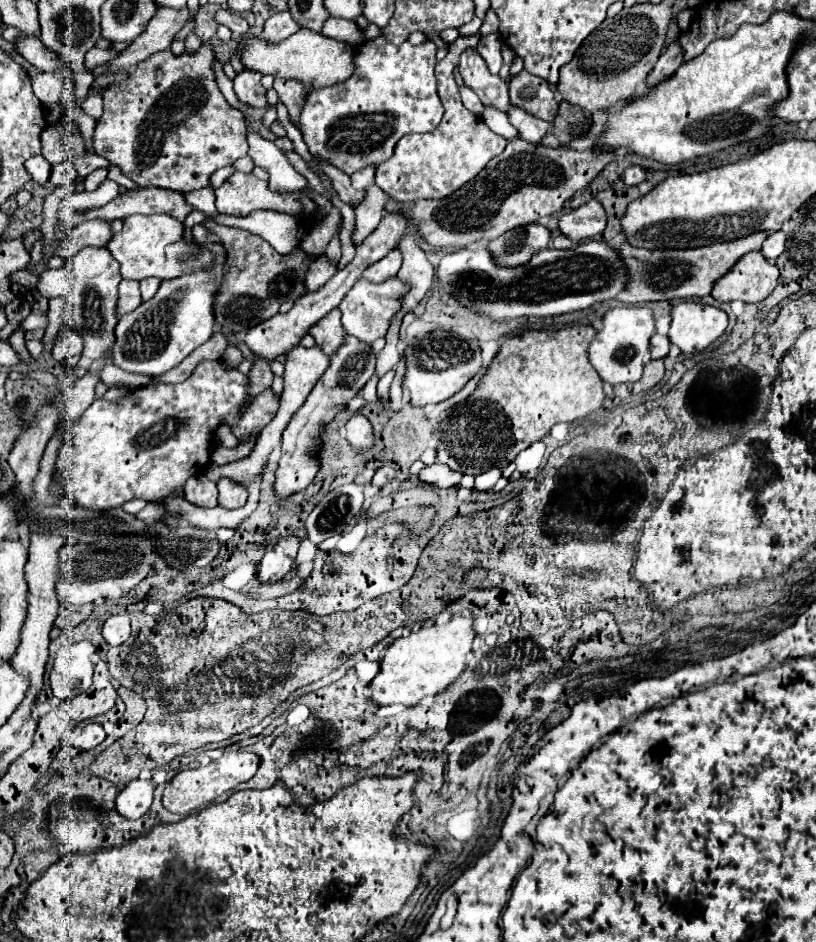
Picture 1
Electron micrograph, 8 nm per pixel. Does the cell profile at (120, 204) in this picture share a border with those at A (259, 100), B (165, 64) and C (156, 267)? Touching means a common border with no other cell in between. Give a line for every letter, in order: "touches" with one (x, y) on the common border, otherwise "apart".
A: apart
B: touches (164, 188)
C: touches (155, 213)

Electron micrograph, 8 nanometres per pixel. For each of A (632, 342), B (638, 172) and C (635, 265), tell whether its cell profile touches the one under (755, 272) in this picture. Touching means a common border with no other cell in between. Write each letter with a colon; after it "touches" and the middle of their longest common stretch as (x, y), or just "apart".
A: apart
B: apart
C: touches (732, 267)

